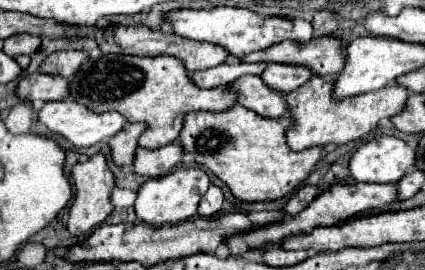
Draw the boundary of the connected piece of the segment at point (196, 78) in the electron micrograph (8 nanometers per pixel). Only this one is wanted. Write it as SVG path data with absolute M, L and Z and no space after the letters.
M227 61L221 63L217 67L205 69L205 71L197 71L191 73L191 81L201 87L201 89L215 89L221 85L227 85L235 79L239 79L241 75L261 75L261 71L265 69L265 63L239 63L239 61Z

